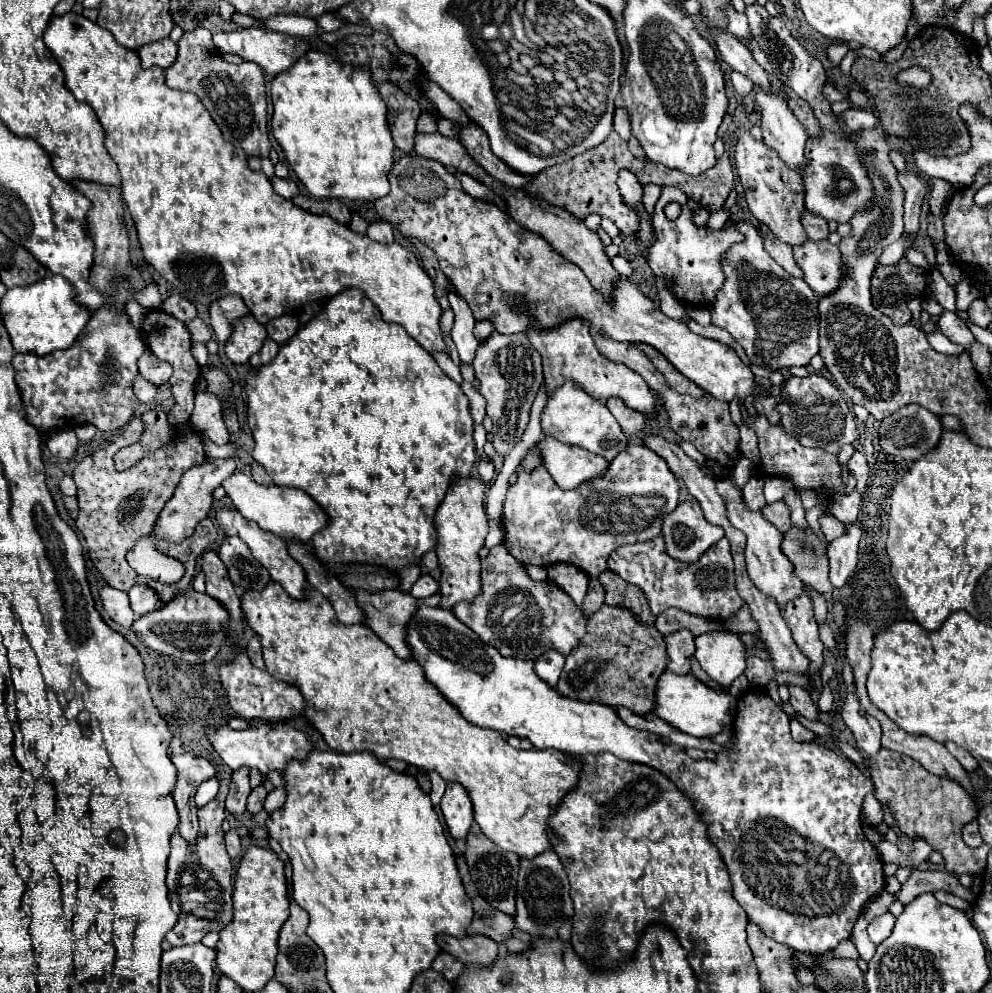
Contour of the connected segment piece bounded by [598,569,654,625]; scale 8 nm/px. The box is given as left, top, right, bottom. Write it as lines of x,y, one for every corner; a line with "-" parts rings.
606,569
598,579
606,589
606,603
608,605
624,605
626,609
636,613
638,619
642,619
642,623
654,625
654,613
650,611
646,595
640,587
626,583
610,569

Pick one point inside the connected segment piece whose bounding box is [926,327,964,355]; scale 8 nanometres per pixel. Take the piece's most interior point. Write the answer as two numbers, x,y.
937,341

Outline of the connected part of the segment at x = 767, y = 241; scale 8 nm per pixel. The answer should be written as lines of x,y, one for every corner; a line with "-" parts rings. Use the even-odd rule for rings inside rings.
768,231
766,237
764,237
764,249
766,249
766,251
772,255
772,259
774,259
778,265
782,265
788,273
792,273
794,277
802,277
802,271
798,269
794,257
792,257
792,247
790,247
788,243
780,241
774,233

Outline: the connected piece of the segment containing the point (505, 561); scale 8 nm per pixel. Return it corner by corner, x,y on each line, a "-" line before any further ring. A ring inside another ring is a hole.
496,545
488,557
482,559
482,593
472,601
460,601
452,607
454,615
468,625
484,643
496,647
504,657
518,657
536,661
544,651
558,649
564,657
586,635
586,617
576,609
574,601
550,579
532,581
522,565
508,553
506,547
-
506,607
516,607
514,619
504,627

